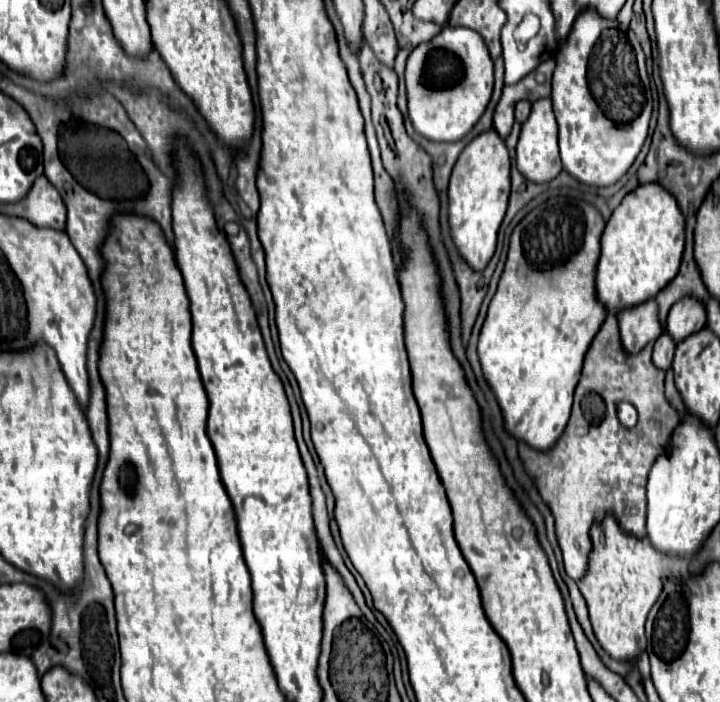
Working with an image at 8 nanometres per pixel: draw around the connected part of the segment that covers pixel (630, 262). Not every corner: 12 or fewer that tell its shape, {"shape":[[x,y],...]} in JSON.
{"shape":[[656,182],[604,228],[596,274],[608,312],[678,274],[686,220]]}

